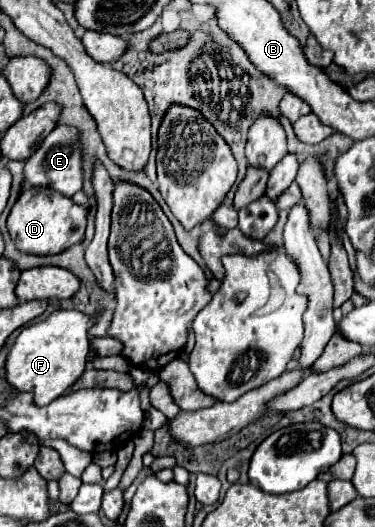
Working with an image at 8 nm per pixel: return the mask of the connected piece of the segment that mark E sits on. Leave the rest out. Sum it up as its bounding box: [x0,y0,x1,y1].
[24,126,82,196]

